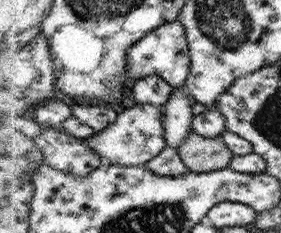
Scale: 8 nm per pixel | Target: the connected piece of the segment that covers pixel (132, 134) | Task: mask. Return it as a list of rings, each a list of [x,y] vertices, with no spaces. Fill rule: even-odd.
[[[139,104],[125,109],[118,120],[105,131],[97,132],[84,140],[88,146],[103,156],[106,163],[127,167],[142,167],[159,157],[169,144],[166,134],[165,118],[160,108],[153,104]]]

